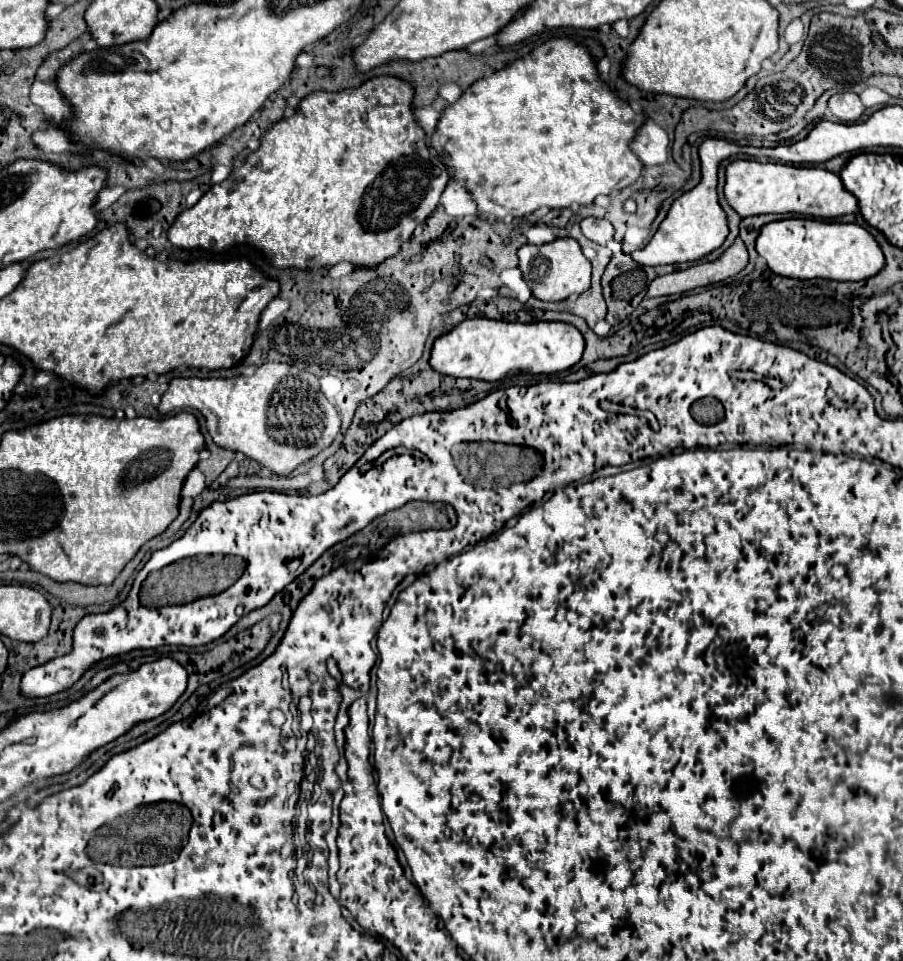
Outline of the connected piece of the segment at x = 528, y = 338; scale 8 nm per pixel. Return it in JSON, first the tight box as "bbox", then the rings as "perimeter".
{"bbox":[430,318,584,380],"perimeter":[[[470,318],[434,342],[430,364],[436,372],[454,378],[500,380],[514,370],[528,374],[552,374],[568,370],[580,362],[582,354],[584,336],[576,326],[566,322],[520,324],[490,318]]]}

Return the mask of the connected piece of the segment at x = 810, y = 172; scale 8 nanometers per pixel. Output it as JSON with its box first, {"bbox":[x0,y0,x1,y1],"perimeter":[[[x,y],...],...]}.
{"bbox":[724,160,858,218],"perimeter":[[[734,160],[726,168],[724,194],[740,218],[760,214],[802,214],[814,218],[836,218],[858,212],[856,198],[846,190],[840,176],[822,168],[804,168],[790,164]]]}

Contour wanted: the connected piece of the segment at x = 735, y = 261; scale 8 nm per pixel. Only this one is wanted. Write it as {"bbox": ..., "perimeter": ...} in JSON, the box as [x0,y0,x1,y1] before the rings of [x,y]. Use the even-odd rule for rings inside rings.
{"bbox":[648,238,748,298],"perimeter":[[[740,238],[734,240],[734,244],[714,262],[708,264],[696,264],[686,270],[678,270],[672,274],[666,274],[662,278],[656,278],[648,286],[648,298],[656,296],[670,296],[670,294],[682,294],[688,290],[694,290],[698,286],[710,286],[716,282],[722,282],[740,270],[744,270],[748,264],[748,250]]]}

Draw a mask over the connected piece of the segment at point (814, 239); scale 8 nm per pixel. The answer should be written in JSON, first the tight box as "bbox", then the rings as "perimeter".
{"bbox":[756,218,886,282],"perimeter":[[[784,218],[766,224],[756,240],[756,252],[774,274],[798,280],[826,278],[836,282],[858,282],[876,276],[886,266],[882,248],[862,226],[810,218]]]}

